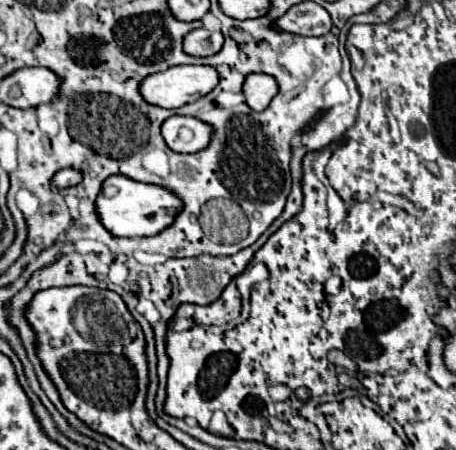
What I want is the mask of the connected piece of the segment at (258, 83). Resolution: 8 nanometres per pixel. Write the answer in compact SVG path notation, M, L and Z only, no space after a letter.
M249 74L247 80L243 82L245 104L255 112L265 110L275 94L277 94L277 82L273 76Z

